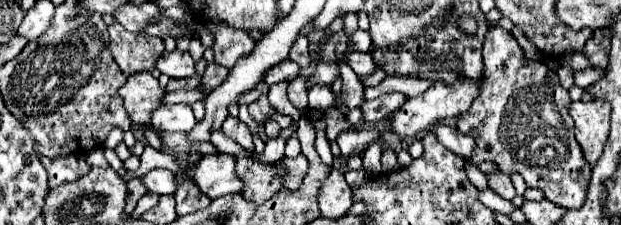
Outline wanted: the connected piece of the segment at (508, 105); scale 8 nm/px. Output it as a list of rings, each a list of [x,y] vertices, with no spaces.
[[[493,27],[487,31],[483,61],[485,71],[481,93],[471,109],[457,119],[457,129],[475,139],[475,155],[471,155],[471,163],[479,165],[483,161],[491,161],[507,175],[519,173],[525,179],[527,187],[541,189],[545,199],[563,209],[583,207],[591,181],[591,165],[583,159],[583,151],[573,135],[573,119],[569,115],[571,99],[569,93],[561,87],[557,73],[541,61],[525,61],[523,49],[519,47],[517,39],[501,27]]]

